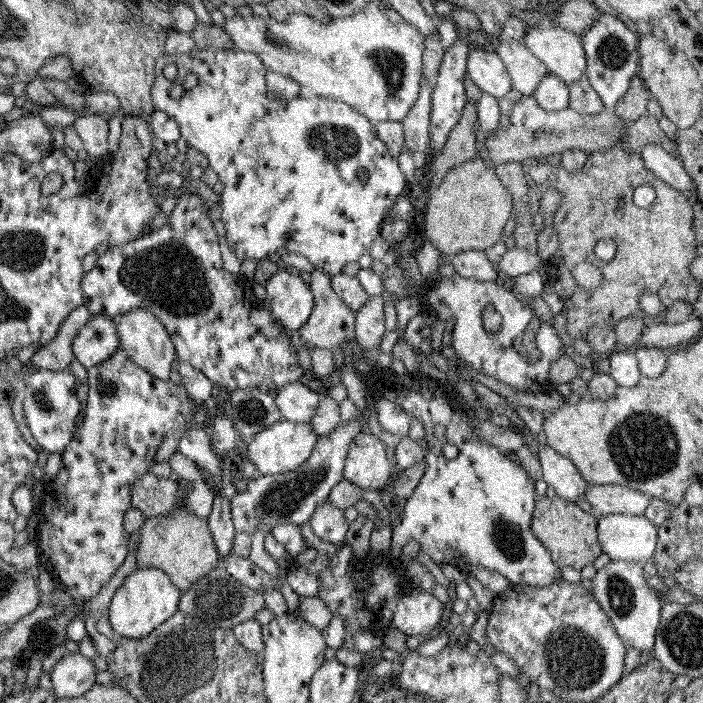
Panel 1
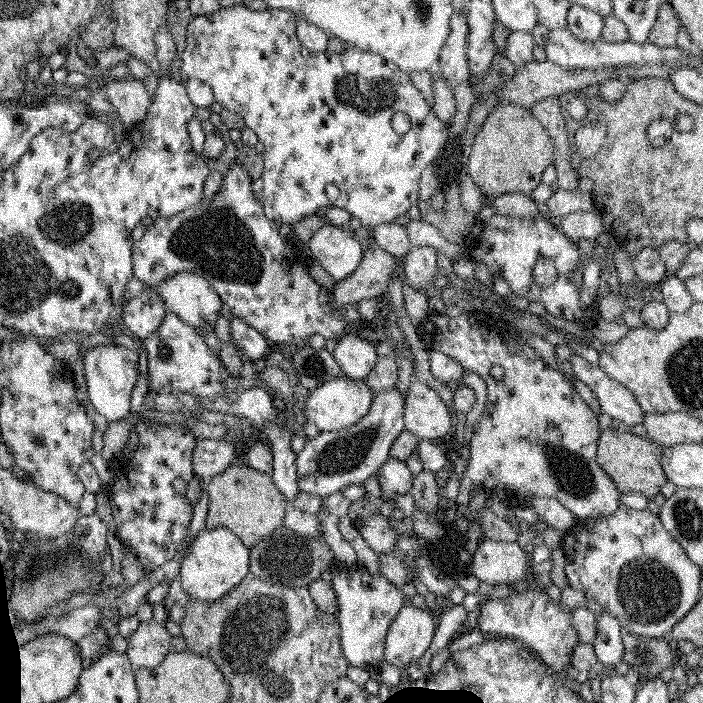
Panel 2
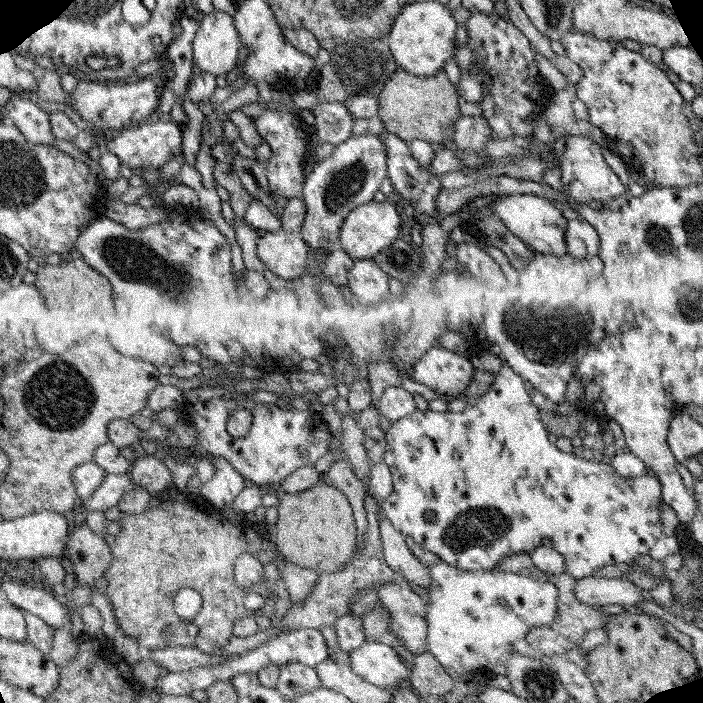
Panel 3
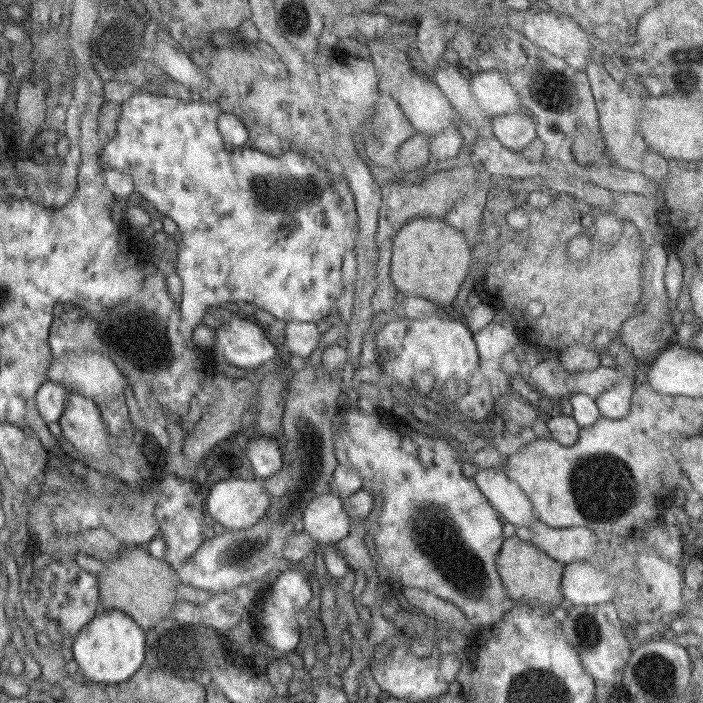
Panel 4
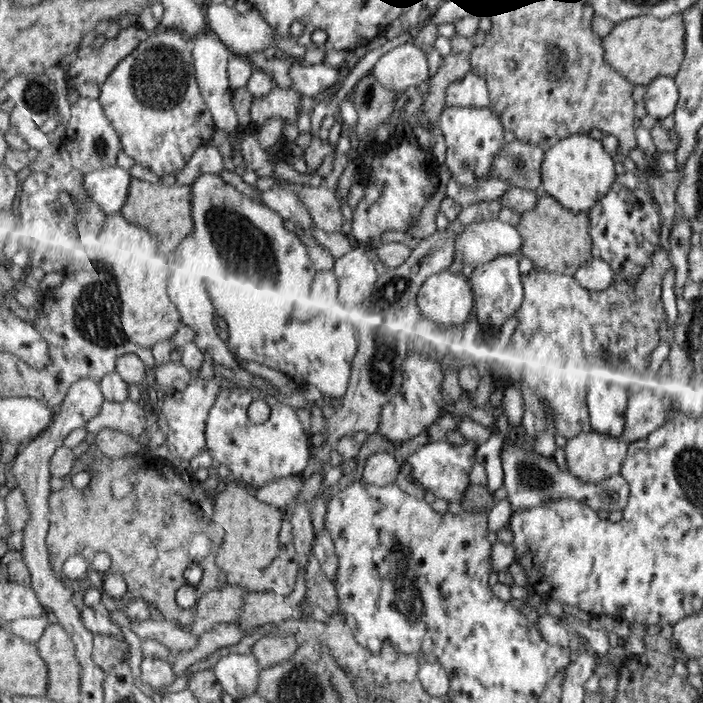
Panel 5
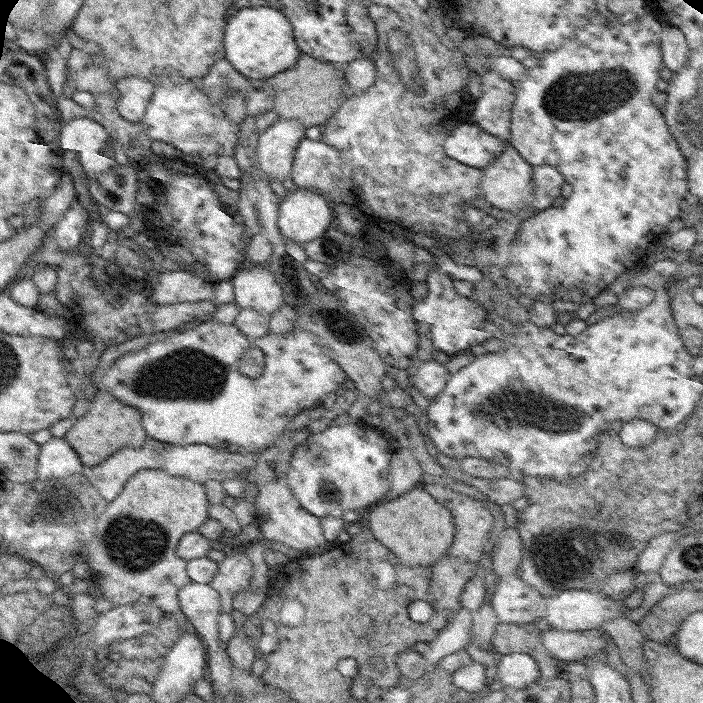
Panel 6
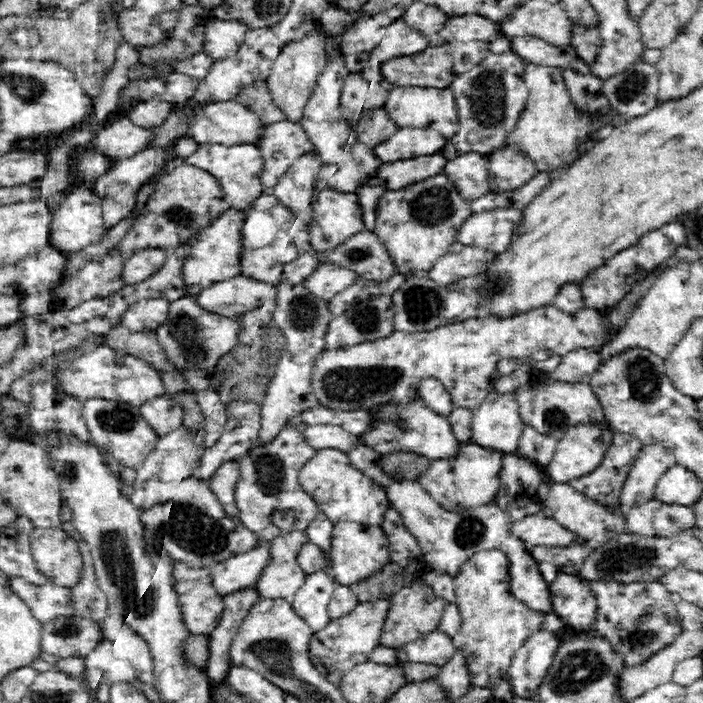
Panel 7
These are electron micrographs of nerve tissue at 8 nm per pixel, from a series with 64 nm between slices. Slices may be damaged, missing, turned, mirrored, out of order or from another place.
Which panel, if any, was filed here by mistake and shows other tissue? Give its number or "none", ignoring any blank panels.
7

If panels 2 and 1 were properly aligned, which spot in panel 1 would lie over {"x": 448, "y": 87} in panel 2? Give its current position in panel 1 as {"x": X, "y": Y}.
{"x": 412, "y": 142}

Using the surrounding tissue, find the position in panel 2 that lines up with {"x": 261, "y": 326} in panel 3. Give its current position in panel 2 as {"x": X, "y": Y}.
{"x": 486, "y": 357}

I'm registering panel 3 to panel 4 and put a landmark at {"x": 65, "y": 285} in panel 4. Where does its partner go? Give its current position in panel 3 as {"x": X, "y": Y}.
{"x": 635, "y": 347}

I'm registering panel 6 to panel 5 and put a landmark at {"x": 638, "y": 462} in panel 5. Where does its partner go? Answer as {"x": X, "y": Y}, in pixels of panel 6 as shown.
{"x": 531, "y": 144}

